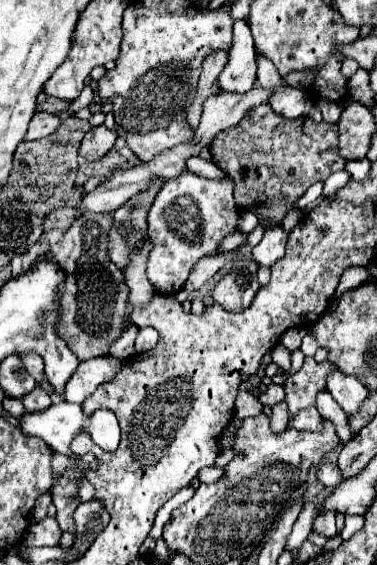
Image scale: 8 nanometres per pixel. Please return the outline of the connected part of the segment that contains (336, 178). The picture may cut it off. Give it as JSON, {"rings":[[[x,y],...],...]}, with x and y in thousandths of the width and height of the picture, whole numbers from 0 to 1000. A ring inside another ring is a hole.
{"rings":[[[915,301],[883,304],[883,308],[862,319],[862,326],[857,326],[857,350],[883,347],[883,343],[889,343],[899,333],[910,333],[926,319],[931,319],[931,312],[926,312]]]}

